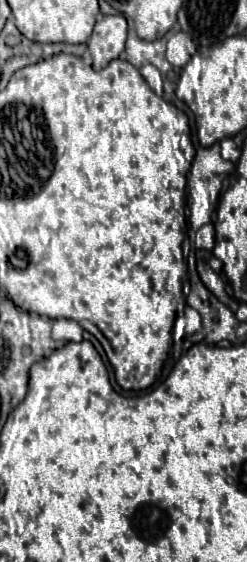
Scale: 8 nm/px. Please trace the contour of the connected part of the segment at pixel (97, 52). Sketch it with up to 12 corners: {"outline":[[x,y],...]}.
{"outline":[[102,16],[88,40],[94,70],[126,44],[126,18]]}

